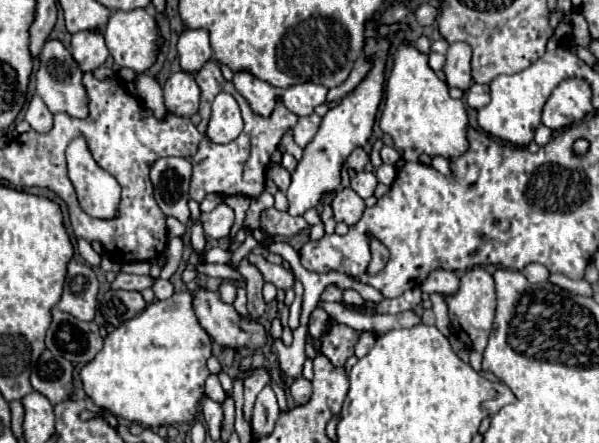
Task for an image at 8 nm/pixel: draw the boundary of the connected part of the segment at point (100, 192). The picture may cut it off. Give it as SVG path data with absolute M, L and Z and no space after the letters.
M83 138L69 144L67 164L81 208L93 218L113 218L121 196L119 184L111 174L97 166Z

